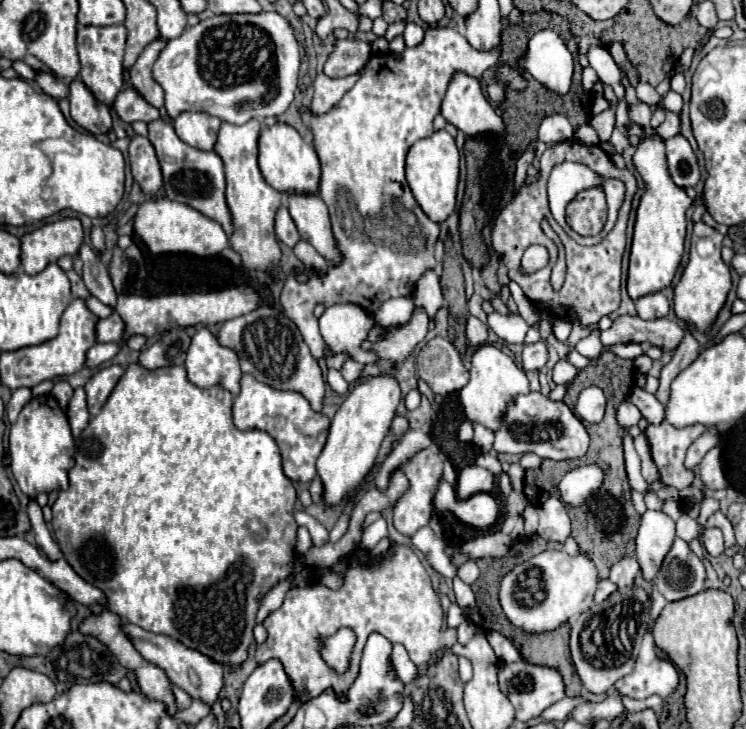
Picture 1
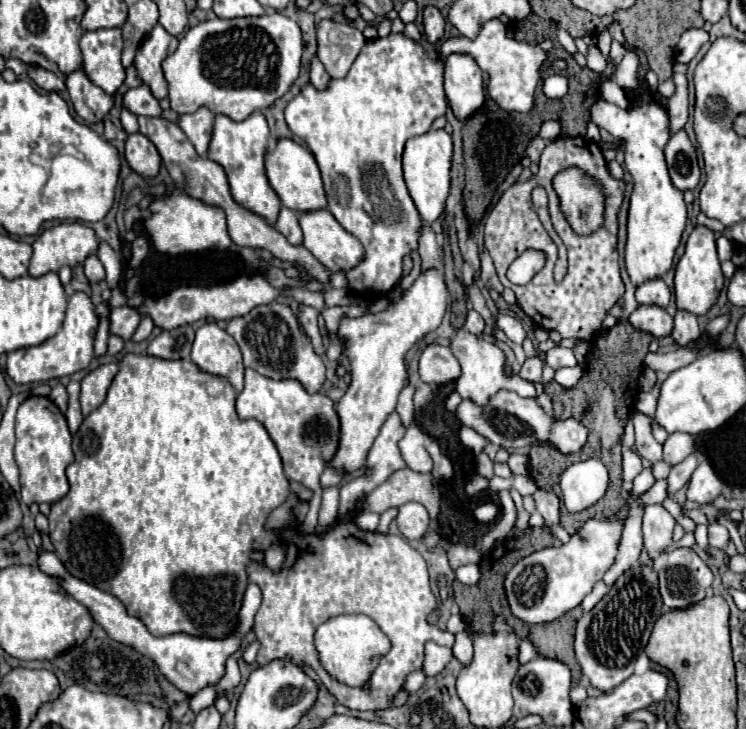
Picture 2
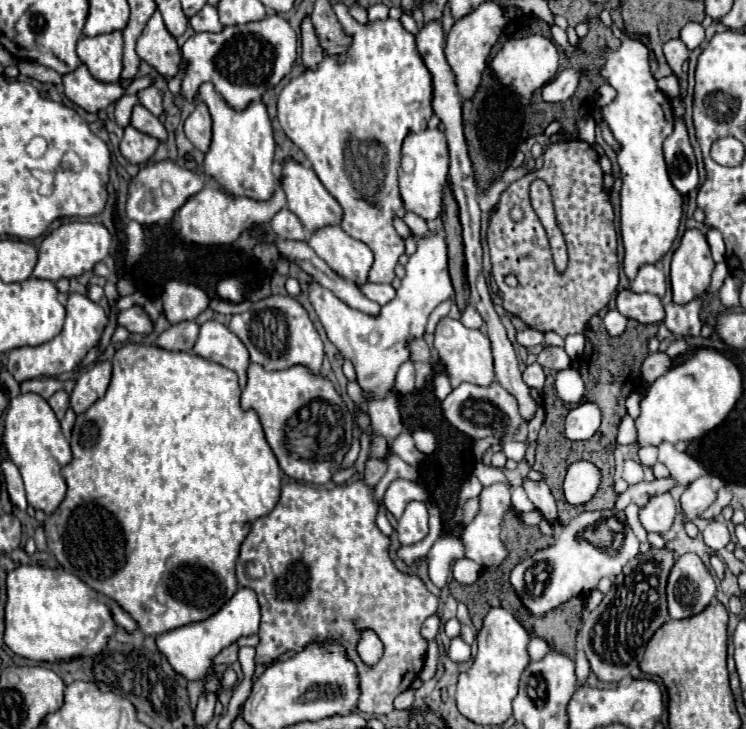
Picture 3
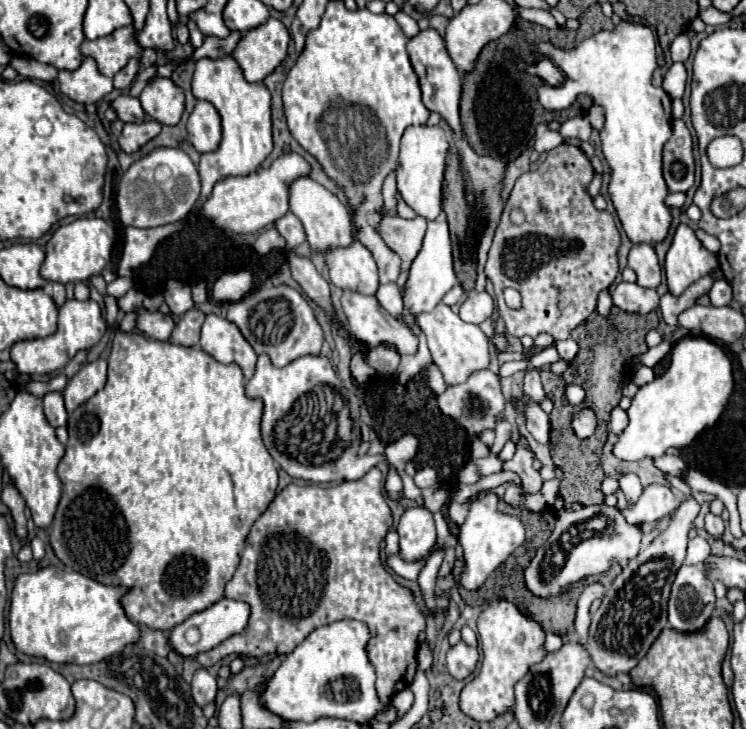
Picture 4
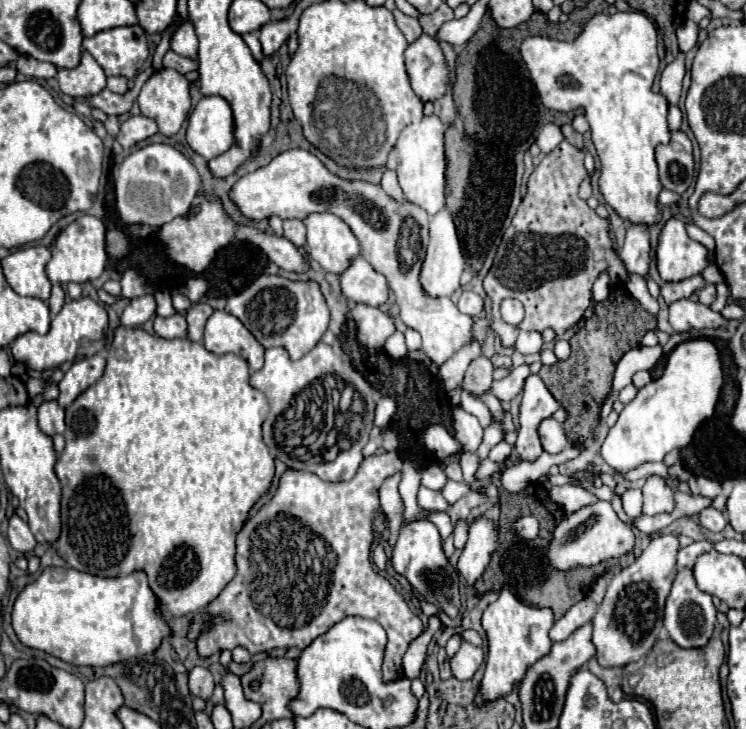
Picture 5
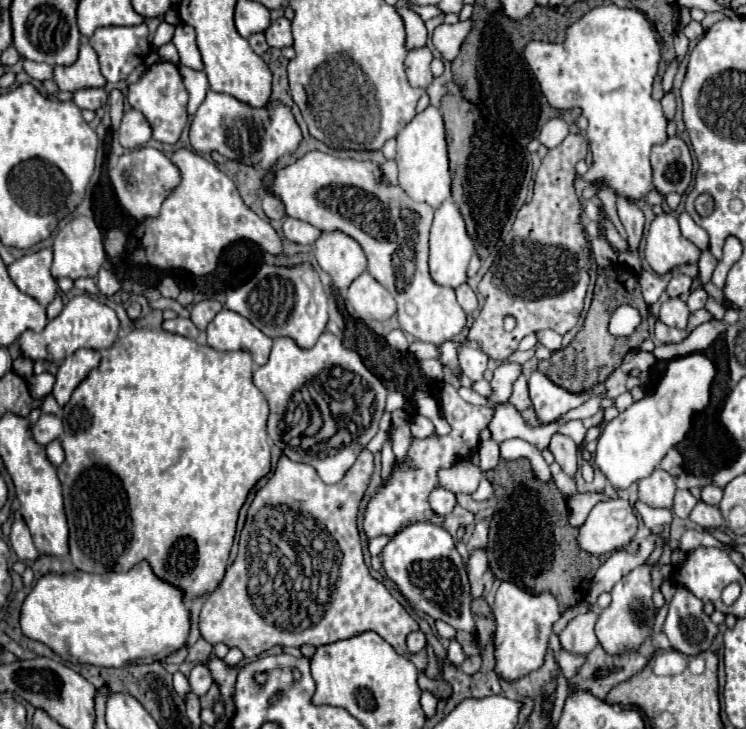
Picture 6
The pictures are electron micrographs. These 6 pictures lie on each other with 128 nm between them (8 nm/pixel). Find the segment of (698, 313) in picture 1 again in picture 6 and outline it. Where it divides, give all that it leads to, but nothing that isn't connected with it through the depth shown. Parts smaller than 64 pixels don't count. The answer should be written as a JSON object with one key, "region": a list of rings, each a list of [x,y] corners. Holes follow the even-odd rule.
{"region":[[[660,214],[650,224],[644,256],[656,274],[666,274],[674,266],[698,262],[700,250],[680,234],[672,214]]]}

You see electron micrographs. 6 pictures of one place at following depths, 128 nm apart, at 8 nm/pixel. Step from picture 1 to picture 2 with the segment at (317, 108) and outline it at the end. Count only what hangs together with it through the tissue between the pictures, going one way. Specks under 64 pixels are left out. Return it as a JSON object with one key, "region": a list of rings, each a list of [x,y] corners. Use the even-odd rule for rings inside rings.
{"region":[[[314,56],[314,58],[312,58],[312,64],[310,64],[310,82],[312,82],[316,88],[324,88],[324,84],[328,84],[328,80],[330,80],[328,72],[324,70],[322,62]]]}

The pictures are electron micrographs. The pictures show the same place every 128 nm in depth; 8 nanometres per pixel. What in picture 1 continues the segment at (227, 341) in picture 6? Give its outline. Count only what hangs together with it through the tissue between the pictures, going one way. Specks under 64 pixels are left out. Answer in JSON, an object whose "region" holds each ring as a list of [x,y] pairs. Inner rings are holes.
{"region":[[[204,326],[190,344],[186,356],[186,372],[192,384],[200,388],[224,386],[232,396],[240,392],[240,362],[238,354],[218,342],[218,338]]]}

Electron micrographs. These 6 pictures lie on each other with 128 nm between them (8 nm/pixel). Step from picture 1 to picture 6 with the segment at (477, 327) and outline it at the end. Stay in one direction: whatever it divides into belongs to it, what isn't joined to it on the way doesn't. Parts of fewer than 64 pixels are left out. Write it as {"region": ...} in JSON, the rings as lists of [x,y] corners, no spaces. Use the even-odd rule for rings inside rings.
{"region":[[[460,284],[460,286],[456,288],[456,296],[458,296],[458,302],[460,302],[460,306],[464,308],[466,314],[472,314],[472,312],[478,308],[476,292],[474,292],[468,284]]]}

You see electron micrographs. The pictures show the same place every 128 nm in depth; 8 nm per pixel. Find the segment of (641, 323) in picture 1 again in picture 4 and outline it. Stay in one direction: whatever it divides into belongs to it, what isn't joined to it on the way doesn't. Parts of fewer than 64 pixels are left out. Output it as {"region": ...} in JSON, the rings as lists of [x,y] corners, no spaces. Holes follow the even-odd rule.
{"region":[[[620,282],[614,288],[614,306],[626,312],[652,312],[658,308],[658,294],[652,288],[642,288],[638,284]]]}

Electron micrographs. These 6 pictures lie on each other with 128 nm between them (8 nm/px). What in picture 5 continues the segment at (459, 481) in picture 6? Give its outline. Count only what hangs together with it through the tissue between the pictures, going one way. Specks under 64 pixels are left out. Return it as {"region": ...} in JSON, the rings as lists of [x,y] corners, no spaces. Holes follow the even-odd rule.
{"region":[[[486,458],[486,460],[482,460],[482,462],[480,462],[478,472],[476,472],[476,478],[486,480],[486,478],[490,478],[490,476],[492,476],[492,472],[496,472],[498,468],[500,468],[500,464],[496,464],[496,462],[488,462],[488,458]],[[434,462],[430,464],[424,474],[422,474],[422,486],[430,488],[430,490],[442,490],[446,484],[446,472],[444,472],[444,464],[442,462]]]}

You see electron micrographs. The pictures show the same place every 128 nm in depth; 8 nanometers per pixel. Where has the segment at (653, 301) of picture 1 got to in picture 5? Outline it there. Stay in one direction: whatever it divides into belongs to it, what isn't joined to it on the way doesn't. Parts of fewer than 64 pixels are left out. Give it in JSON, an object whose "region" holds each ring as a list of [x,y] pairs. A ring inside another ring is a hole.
{"region":[[[628,224],[624,246],[618,252],[628,274],[648,276],[650,268],[650,240],[644,224]]]}

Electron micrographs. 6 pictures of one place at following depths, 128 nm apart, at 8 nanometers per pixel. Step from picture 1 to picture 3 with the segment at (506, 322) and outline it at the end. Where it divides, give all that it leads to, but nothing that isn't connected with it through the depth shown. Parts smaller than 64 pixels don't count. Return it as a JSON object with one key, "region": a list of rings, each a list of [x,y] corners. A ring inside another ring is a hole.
{"region":[[[526,328],[526,330],[522,330],[522,332],[518,332],[518,334],[516,334],[516,340],[518,340],[518,344],[522,344],[522,346],[530,348],[530,346],[542,344],[544,334],[542,334],[542,332],[536,332],[536,330],[532,330],[532,328]]]}

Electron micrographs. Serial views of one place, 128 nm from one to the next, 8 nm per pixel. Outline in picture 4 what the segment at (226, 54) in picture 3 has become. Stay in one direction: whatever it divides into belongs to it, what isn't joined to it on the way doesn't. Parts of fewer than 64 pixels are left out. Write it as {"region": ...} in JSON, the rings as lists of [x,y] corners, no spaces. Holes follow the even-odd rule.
{"region":[[[268,18],[262,26],[250,30],[240,40],[234,58],[244,70],[248,82],[260,82],[286,58],[288,44],[290,34],[286,26],[276,18]]]}

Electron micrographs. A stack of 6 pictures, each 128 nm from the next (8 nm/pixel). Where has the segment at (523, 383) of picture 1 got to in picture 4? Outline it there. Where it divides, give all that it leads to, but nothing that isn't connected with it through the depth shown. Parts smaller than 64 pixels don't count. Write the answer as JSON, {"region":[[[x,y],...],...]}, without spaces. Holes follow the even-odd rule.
{"region":[[[440,302],[432,312],[418,314],[414,320],[416,326],[420,326],[420,330],[426,334],[432,360],[440,368],[448,386],[460,384],[460,380],[466,380],[468,372],[476,372],[476,368],[488,368],[488,336],[476,324],[464,322],[444,302]]]}

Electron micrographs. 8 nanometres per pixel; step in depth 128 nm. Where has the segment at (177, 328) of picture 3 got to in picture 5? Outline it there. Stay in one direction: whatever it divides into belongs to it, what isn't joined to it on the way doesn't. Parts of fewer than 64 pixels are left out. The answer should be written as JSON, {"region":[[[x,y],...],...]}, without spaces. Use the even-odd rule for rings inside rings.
{"region":[[[192,304],[188,310],[186,310],[186,320],[188,320],[188,338],[194,340],[194,342],[200,342],[202,340],[202,334],[204,334],[204,326],[206,326],[206,320],[212,316],[214,308],[208,306],[208,304]]]}

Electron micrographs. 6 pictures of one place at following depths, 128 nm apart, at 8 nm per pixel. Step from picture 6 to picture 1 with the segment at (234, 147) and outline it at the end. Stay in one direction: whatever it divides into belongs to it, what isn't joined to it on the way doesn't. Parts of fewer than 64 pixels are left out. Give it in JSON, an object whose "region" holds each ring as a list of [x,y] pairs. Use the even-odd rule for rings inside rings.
{"region":[[[184,112],[174,120],[174,128],[186,144],[200,150],[212,150],[212,146],[216,144],[220,120],[206,112]]]}

